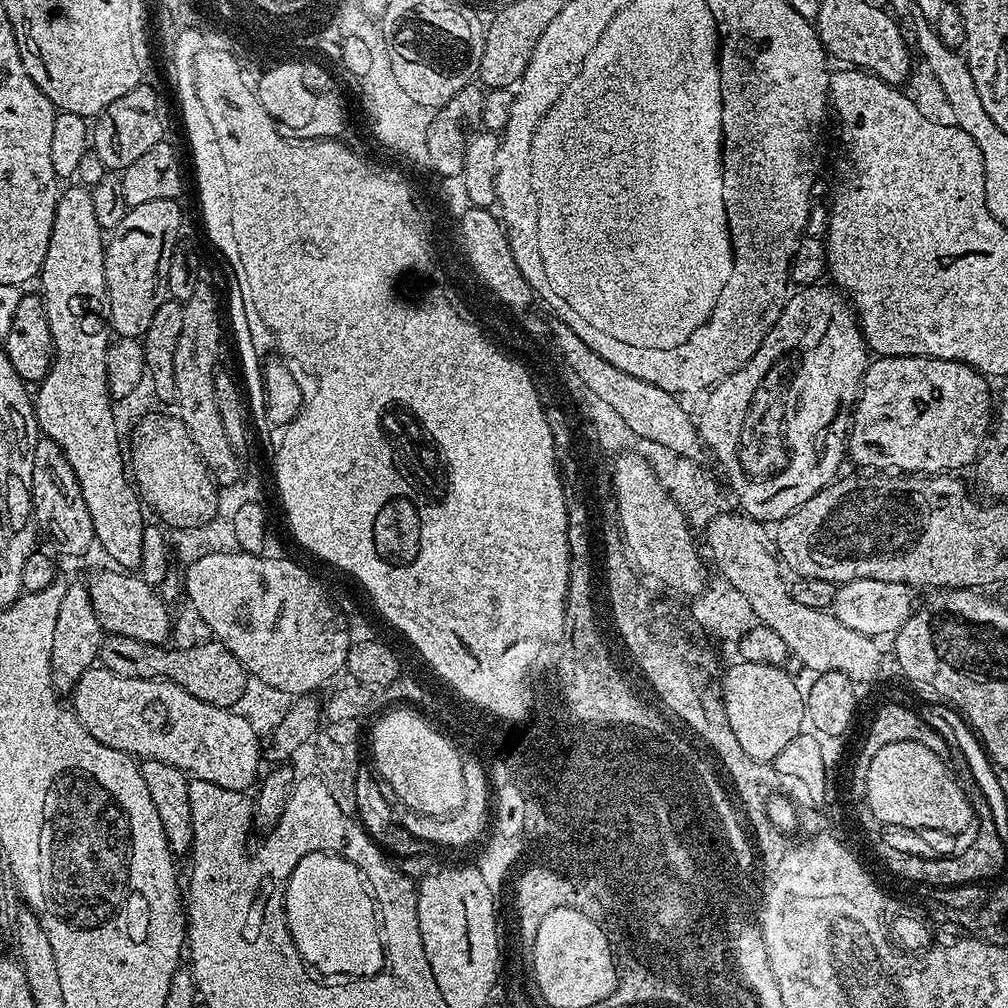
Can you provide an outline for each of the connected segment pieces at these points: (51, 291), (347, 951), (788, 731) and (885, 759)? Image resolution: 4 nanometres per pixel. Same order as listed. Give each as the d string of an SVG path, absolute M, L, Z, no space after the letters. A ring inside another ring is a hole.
M65 187L56 202L54 226L50 234L50 246L46 250L44 269L38 277L39 291L44 301L44 313L52 335L52 367L39 381L34 392L36 420L40 424L41 433L52 439L61 447L66 460L77 475L82 498L90 510L93 522L95 543L104 547L104 552L113 560L113 565L124 570L136 570L142 558L142 538L146 525L145 505L136 491L129 473L126 471L126 452L120 449L122 433L117 428L114 400L108 391L108 371L106 358L110 343L110 321L106 315L108 295L106 294L106 278L104 277L105 233L98 226L98 218L94 218L94 202L92 193L87 187Z
M320 852L306 854L288 879L284 917L296 949L309 969L325 972L320 974L328 978L363 978L378 976L384 971L386 966L380 961L372 908L356 879L356 872L352 872L348 864L328 860L328 856Z
M736 662L722 679L726 718L730 718L730 730L734 730L742 750L755 760L775 761L778 750L799 736L806 724L806 700L800 684L787 677L783 667L758 662Z
M894 742L890 746L882 746L863 773L862 792L867 797L867 806L874 819L884 826L893 824L896 830L907 830L912 824L932 824L935 828L955 830L968 824L968 804L964 804L964 796L956 792L953 769L940 760L934 750L926 750L926 746L918 742Z

